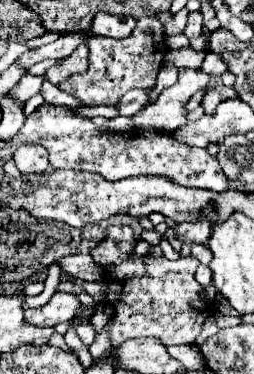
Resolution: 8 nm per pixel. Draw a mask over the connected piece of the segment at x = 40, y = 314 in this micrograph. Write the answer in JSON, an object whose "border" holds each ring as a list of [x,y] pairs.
{"border":[[[54,293],[52,299],[38,307],[38,309],[26,309],[24,317],[28,323],[36,327],[54,327],[58,323],[66,323],[76,315],[76,309],[80,307],[80,301],[70,293]]]}

